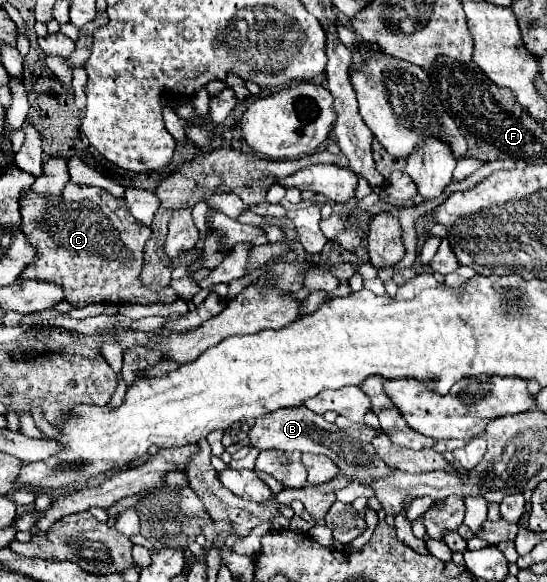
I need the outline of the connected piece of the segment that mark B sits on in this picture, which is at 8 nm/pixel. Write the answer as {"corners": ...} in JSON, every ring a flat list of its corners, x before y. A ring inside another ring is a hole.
{"corners":[[295,407,295,409,279,409,275,413,267,413,255,421,255,425,249,429,251,445,257,451,267,449,279,449,279,451,301,451,301,453,323,453,331,457,343,475,357,479,363,477,363,485,367,485,367,477,383,477,383,473,393,473,379,457,375,457,375,451,371,443,363,443,359,439,349,437,343,433,337,425,325,421,321,415,311,413,307,407]]}

